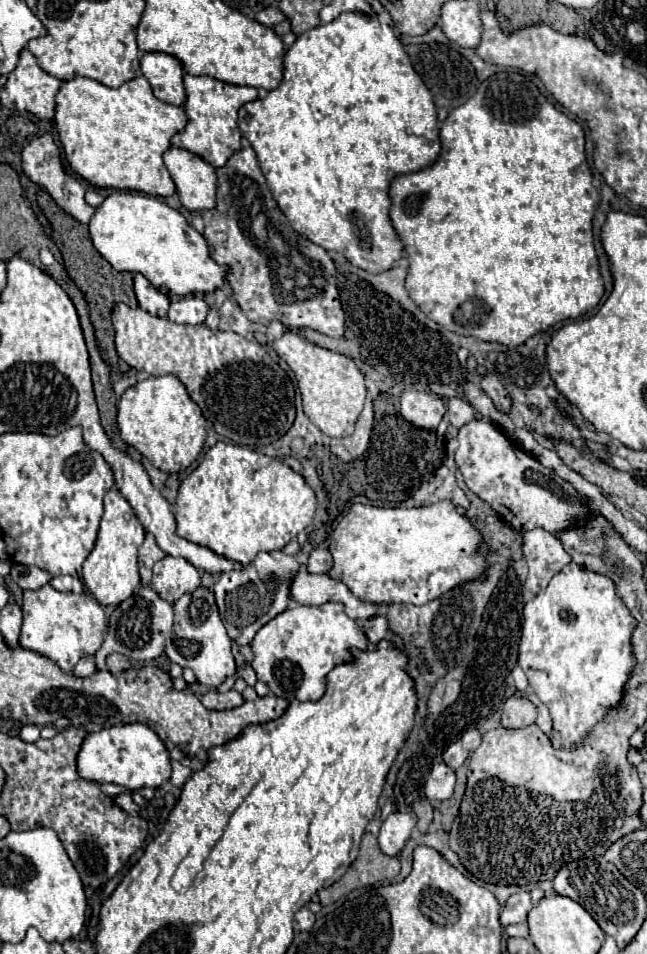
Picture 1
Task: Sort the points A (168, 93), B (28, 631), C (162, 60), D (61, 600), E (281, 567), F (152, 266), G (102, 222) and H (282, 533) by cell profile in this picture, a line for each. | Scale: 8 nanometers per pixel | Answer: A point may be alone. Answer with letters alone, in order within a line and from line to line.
A C
B D
E
F G
H

